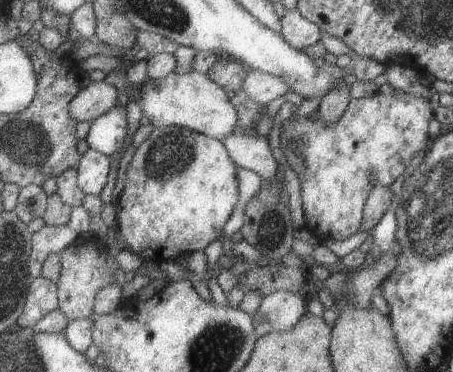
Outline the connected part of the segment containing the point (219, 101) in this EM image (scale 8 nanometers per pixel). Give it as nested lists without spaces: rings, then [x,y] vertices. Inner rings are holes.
[[[195,70],[184,74],[169,71],[160,79],[147,76],[139,87],[139,98],[134,102],[141,109],[141,116],[145,115],[155,129],[175,125],[220,140],[232,133],[236,125],[235,109],[223,89],[209,80],[207,75]]]

